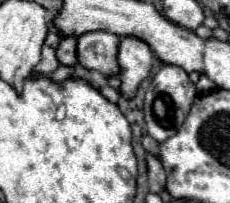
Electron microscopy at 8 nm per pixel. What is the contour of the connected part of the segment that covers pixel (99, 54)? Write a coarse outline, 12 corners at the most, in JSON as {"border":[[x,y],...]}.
{"border":[[108,31],[78,37],[78,63],[104,77],[120,73],[120,37]]}

